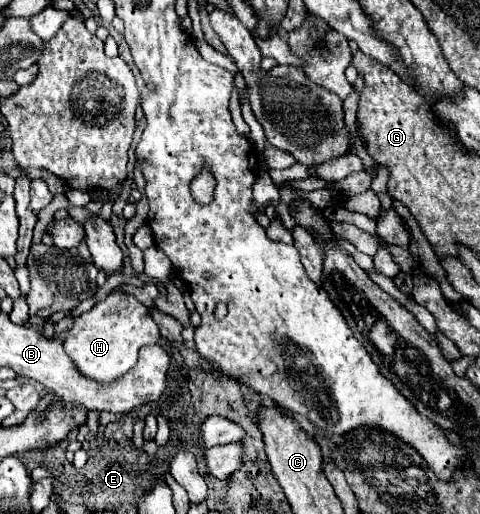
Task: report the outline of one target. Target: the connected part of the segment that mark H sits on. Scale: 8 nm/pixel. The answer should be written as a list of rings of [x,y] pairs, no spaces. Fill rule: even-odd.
[[[115,288],[93,310],[75,318],[75,326],[63,336],[63,346],[81,374],[109,384],[137,364],[137,352],[141,346],[157,344],[159,338],[161,332],[151,316],[151,308],[139,302],[133,294]]]

